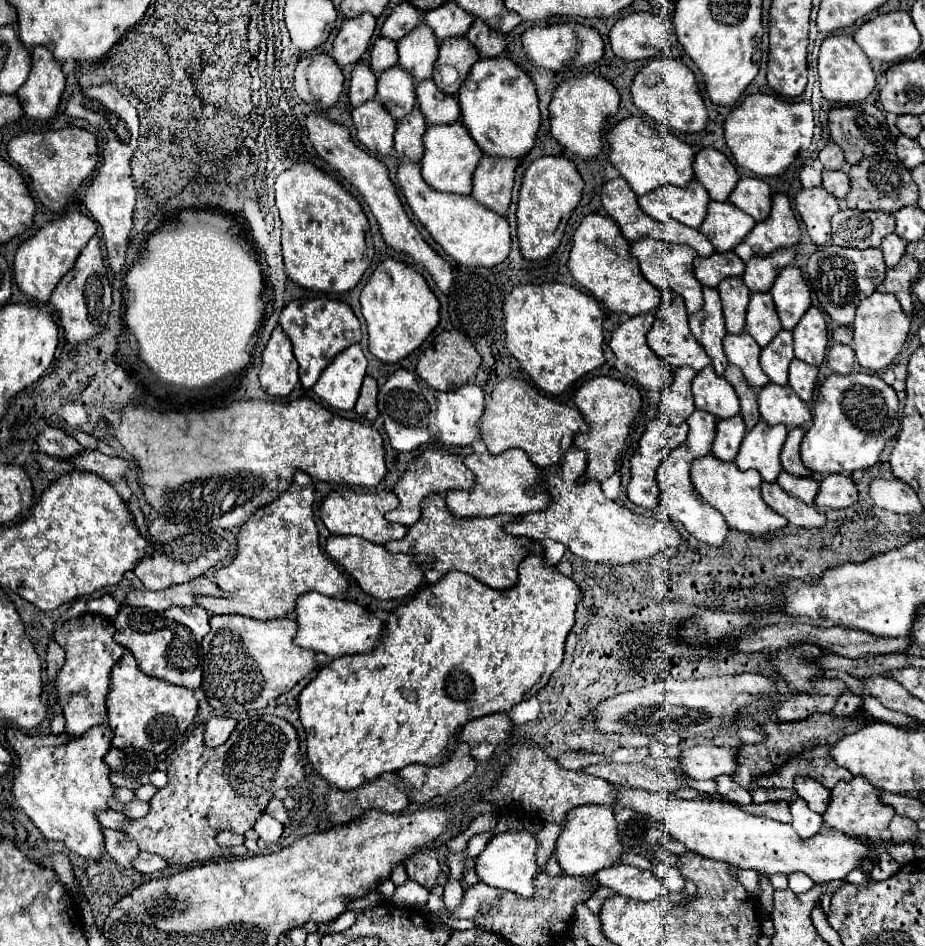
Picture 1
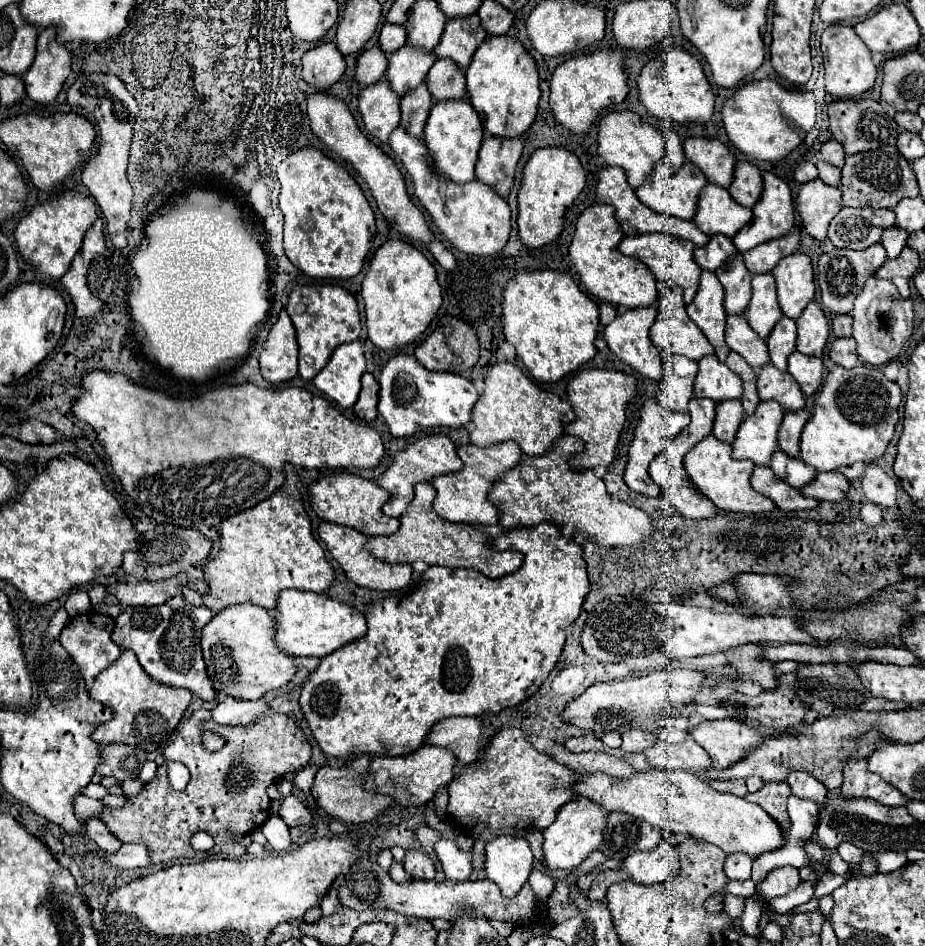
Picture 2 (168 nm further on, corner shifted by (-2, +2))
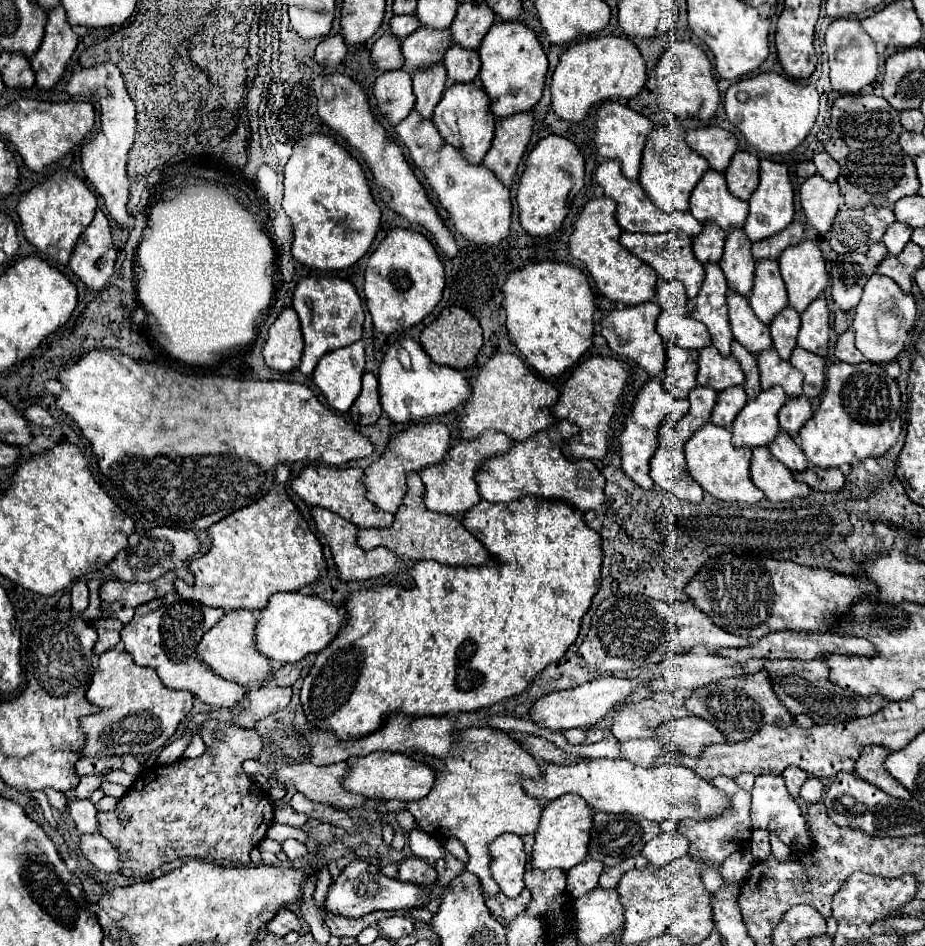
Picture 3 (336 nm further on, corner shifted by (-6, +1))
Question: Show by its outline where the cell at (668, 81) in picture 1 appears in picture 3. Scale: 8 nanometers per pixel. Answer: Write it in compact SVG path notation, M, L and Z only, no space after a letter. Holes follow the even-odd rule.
M677 41L673 43L659 59L655 77L659 83L659 99L663 101L663 107L671 111L675 117L685 119L695 117L703 103L719 103L719 89L717 81L713 77L713 67L707 55L691 41Z

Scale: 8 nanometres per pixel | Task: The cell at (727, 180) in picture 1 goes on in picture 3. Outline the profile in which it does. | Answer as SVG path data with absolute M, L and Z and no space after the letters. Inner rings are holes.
M699 127L685 133L687 145L691 145L699 155L709 161L715 171L725 171L733 153L737 151L737 139L731 131L721 127Z

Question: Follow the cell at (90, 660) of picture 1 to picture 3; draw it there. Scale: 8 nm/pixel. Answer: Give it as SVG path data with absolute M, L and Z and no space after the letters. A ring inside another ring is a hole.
M99 619L93 621L93 627L99 633L99 639L95 643L95 653L99 655L101 651L109 651L119 643L119 631L123 627L123 623L119 619Z

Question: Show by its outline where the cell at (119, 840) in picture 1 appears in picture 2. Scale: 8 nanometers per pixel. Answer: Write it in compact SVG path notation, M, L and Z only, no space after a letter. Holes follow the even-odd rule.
M91 818L87 820L87 834L95 840L95 844L99 848L103 848L107 854L115 854L115 850L119 850L121 840L115 838L115 834L111 834L111 830L99 820L99 818Z

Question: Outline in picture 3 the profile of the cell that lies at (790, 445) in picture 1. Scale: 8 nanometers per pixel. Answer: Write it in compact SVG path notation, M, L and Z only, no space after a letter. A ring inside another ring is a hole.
M789 397L779 411L779 425L791 437L797 437L799 429L811 415L813 411L811 411L811 403L807 397L795 397L795 399Z

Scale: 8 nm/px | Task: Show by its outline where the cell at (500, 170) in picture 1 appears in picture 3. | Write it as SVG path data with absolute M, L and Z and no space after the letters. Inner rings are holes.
M517 113L495 121L495 139L489 153L483 159L483 165L491 169L503 185L511 185L517 165L527 149L527 143L533 135L533 115Z

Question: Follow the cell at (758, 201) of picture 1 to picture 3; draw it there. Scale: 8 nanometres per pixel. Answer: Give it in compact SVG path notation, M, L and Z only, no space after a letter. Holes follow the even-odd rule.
M737 151L725 169L725 179L731 195L747 201L759 185L759 157L749 151Z

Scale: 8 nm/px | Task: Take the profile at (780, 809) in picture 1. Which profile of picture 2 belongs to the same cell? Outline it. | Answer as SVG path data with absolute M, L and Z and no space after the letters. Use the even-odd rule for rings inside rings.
M773 782L773 784L765 784L763 790L759 790L755 794L747 794L745 798L753 804L759 804L787 832L791 826L791 820L787 816L787 798L789 796L791 796L791 788L787 786L787 782Z

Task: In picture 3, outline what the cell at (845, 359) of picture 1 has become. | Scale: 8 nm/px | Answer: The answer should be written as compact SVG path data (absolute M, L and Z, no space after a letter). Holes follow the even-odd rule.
M845 331L843 335L839 335L837 343L835 343L835 357L839 361L845 361L845 363L861 363L863 361L863 355L859 353L859 349L855 347L855 335L853 331Z

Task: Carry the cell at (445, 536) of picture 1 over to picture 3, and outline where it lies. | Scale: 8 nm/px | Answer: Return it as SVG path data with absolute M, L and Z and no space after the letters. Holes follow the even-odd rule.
M407 473L407 493L401 507L395 513L395 521L385 529L357 529L357 541L361 549L375 549L379 545L391 549L399 557L421 561L433 559L441 565L487 565L493 563L487 549L463 527L453 515L429 511L423 505L423 483L417 473Z

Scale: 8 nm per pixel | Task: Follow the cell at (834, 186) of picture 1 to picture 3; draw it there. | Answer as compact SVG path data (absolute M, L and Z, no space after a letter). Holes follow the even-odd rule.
M825 151L823 153L817 153L813 157L813 163L815 163L817 173L821 177L825 177L827 181L835 181L837 179L837 175L839 175L839 163L829 153L825 153Z

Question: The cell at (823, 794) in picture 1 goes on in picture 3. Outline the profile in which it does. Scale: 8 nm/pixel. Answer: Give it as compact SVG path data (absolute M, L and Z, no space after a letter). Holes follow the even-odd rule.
M787 767L783 771L783 779L785 779L785 787L791 793L791 797L799 797L799 789L807 779L805 771L799 771L799 767Z

